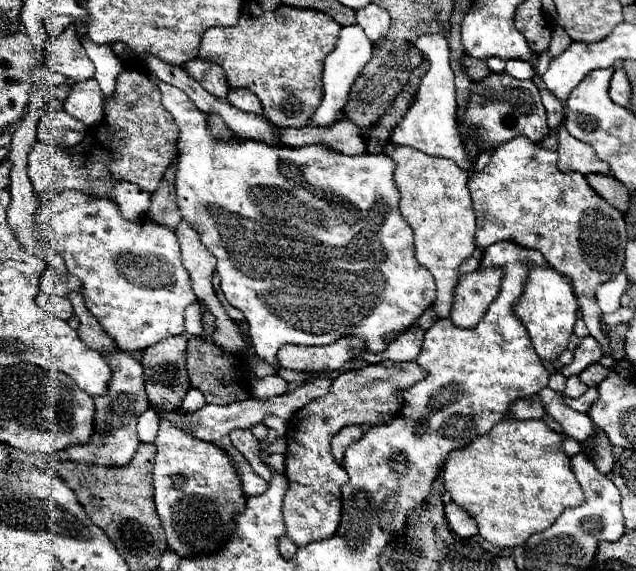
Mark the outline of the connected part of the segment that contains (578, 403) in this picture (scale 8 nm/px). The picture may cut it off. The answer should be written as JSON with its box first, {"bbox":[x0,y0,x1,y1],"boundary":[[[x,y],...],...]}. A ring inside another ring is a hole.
{"bbox":[563,388,597,412],"boundary":[[[587,388],[587,392],[581,398],[567,398],[567,396],[563,396],[565,404],[569,404],[569,408],[573,408],[575,412],[587,412],[587,408],[593,404],[595,398],[597,398],[597,388]]]}

